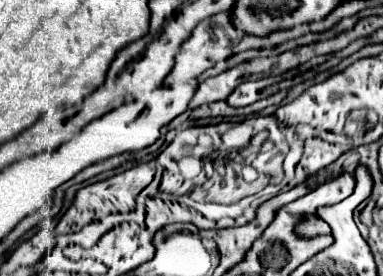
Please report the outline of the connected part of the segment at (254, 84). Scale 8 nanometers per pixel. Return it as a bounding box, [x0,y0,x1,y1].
[226,77,276,107]

